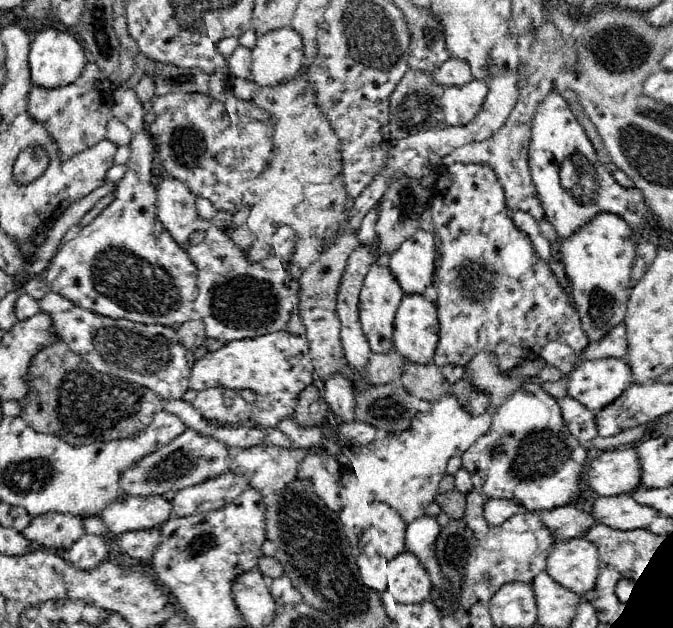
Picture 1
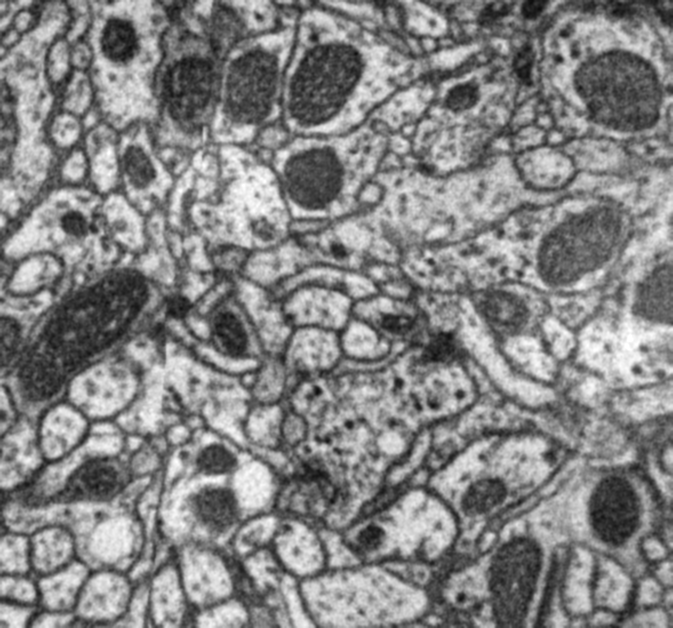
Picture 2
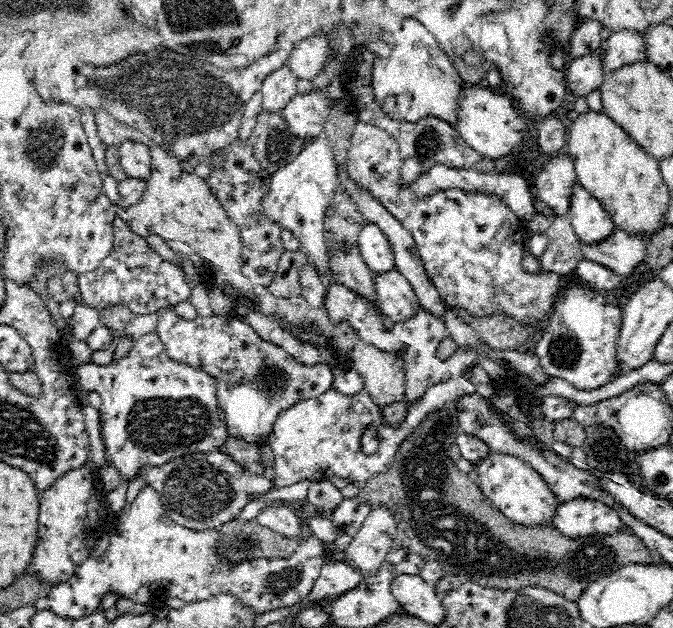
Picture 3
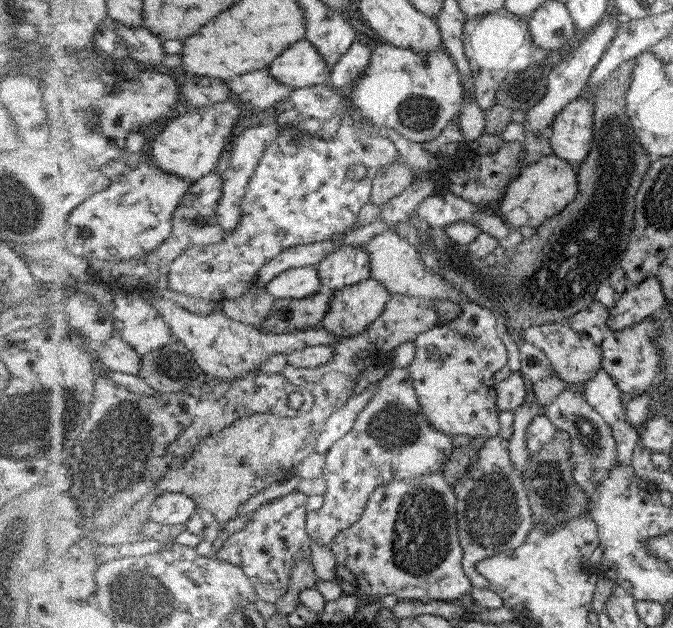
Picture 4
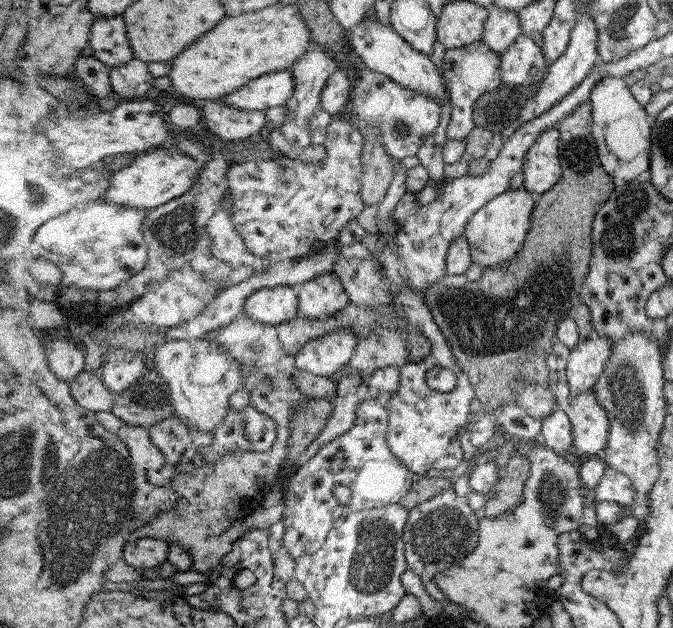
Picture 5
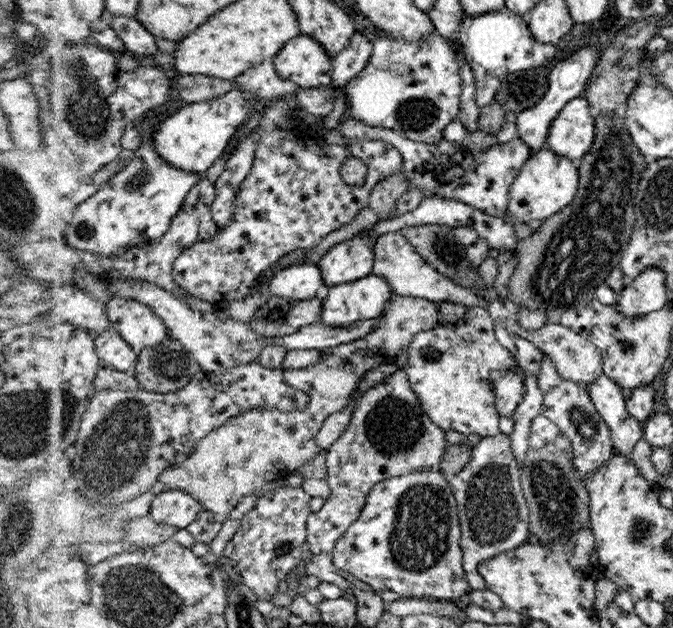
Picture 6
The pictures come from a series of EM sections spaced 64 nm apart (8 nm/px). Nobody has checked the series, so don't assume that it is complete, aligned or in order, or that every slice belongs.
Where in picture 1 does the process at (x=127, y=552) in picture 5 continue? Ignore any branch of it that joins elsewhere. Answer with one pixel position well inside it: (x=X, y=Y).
(x=276, y=59)

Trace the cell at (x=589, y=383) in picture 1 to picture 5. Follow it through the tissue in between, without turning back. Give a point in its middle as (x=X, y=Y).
(x=272, y=92)

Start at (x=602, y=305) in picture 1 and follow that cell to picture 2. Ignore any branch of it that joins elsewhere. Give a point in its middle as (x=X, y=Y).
(x=419, y=525)

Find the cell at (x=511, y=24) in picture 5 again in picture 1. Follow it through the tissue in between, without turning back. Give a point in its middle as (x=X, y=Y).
(x=557, y=607)

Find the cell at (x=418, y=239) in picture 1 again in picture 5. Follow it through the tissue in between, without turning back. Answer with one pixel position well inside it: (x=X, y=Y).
(x=275, y=305)

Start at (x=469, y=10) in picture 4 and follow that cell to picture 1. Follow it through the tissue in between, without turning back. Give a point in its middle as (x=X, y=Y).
(x=573, y=563)

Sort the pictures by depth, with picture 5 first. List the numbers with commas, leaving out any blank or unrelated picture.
5, 3, 4, 6, 2, 1

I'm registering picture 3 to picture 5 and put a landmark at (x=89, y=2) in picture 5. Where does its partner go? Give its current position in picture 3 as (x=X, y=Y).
(x=651, y=26)

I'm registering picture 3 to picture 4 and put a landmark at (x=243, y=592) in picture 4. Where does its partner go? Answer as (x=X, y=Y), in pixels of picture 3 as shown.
(x=87, y=254)

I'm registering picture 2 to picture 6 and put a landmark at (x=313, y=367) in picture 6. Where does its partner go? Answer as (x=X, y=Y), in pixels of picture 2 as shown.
(x=366, y=257)

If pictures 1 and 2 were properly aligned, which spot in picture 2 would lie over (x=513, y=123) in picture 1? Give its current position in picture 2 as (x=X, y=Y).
(x=522, y=419)

